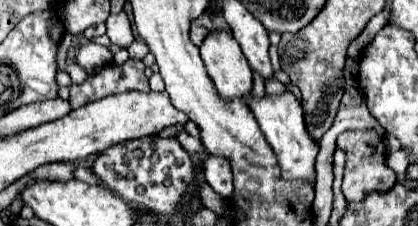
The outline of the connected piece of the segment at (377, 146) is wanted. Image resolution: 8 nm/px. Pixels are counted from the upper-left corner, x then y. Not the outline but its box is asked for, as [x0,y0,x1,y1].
[337,130,395,202]

